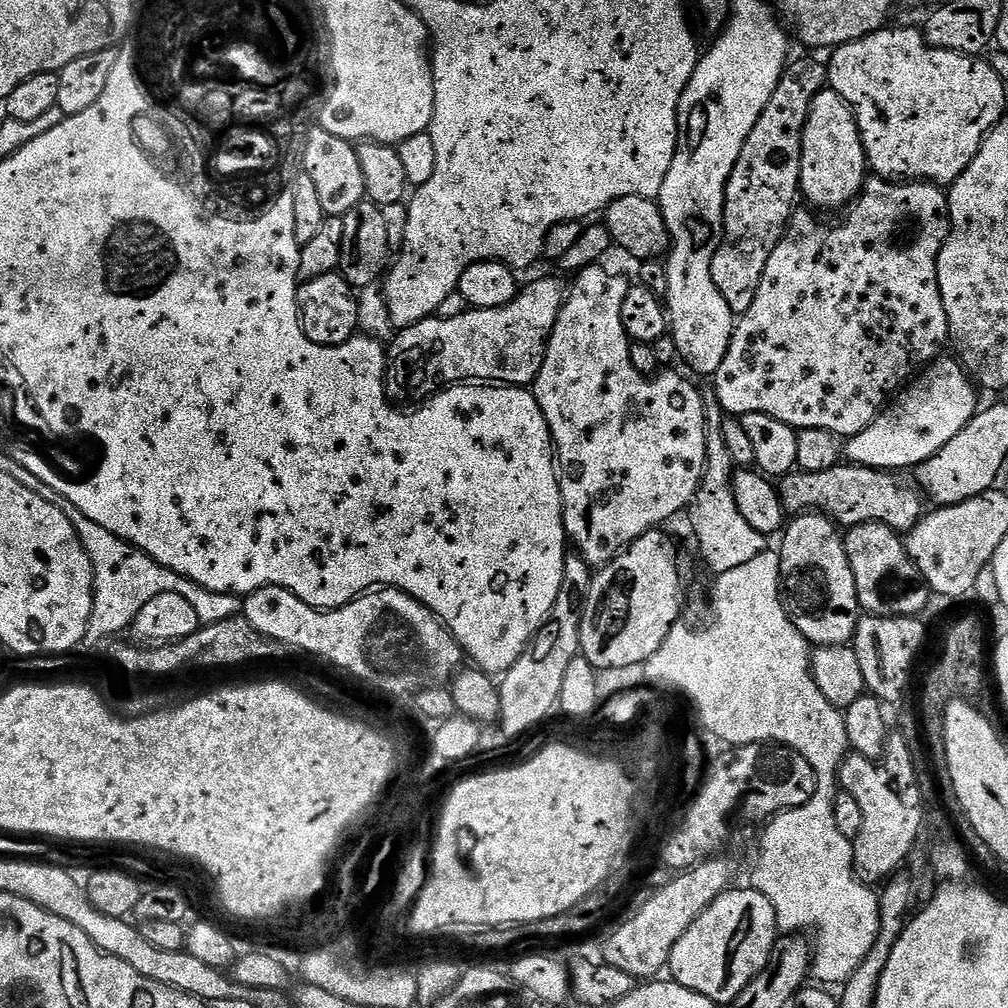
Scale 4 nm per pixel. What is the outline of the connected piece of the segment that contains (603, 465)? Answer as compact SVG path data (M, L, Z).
M600 264L583 268L582 271L575 273L573 280L576 281L573 282L572 289L570 287L567 289L564 304L560 307L560 313L554 322L554 330L548 339L542 370L538 370L534 381L534 395L538 406L542 406L542 414L546 414L546 422L550 426L558 464L562 469L560 493L564 511L565 537L570 541L571 547L572 544L576 547L573 549L592 569L599 570L620 553L628 551L628 547L638 538L642 538L642 534L659 529L671 516L678 515L683 508L685 511L691 505L708 468L708 423L704 413L704 398L701 389L696 389L686 377L672 372L676 370L664 370L649 378L636 369L634 362L630 362L630 341L622 326L622 302L628 293L629 281L624 281L616 272L607 272Z

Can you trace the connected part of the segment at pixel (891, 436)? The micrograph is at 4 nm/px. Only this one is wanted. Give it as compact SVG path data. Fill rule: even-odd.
M944 359L933 360L885 407L884 411L874 418L874 422L870 422L870 426L866 426L866 430L862 430L847 441L846 456L851 463L858 464L862 468L878 468L886 473L896 470L892 468L914 470L922 462L938 454L938 450L942 450L942 446L946 446L946 442L950 442L954 434L964 429L966 422L970 422L970 418L978 411L978 403L976 404L978 388L960 365L959 360Z

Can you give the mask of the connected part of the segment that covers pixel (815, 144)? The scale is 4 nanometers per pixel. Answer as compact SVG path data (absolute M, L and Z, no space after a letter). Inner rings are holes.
M825 87L812 104L804 127L800 163L800 190L803 199L808 199L813 209L843 210L859 196L869 176L868 159L852 108L836 91Z

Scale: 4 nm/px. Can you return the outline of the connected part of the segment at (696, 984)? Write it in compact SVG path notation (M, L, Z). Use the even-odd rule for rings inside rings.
M729 887L700 917L678 938L674 950L668 959L667 971L677 984L686 986L686 990L694 990L706 998L710 998L717 1006L728 1006L742 990L768 965L772 951L778 939L774 906L770 906L770 898L766 898L757 888Z

